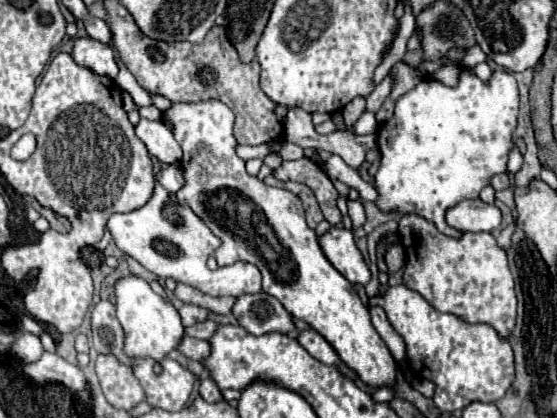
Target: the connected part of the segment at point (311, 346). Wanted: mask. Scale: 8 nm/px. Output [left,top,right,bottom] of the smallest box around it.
[298,329,340,365]

